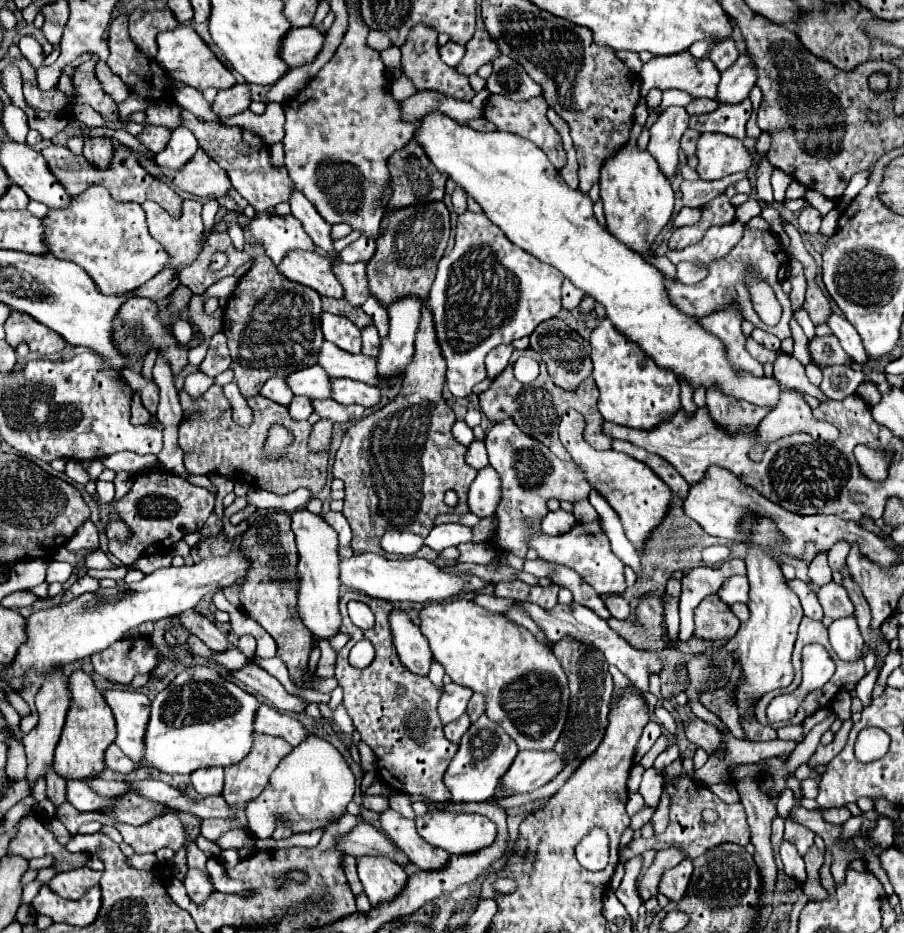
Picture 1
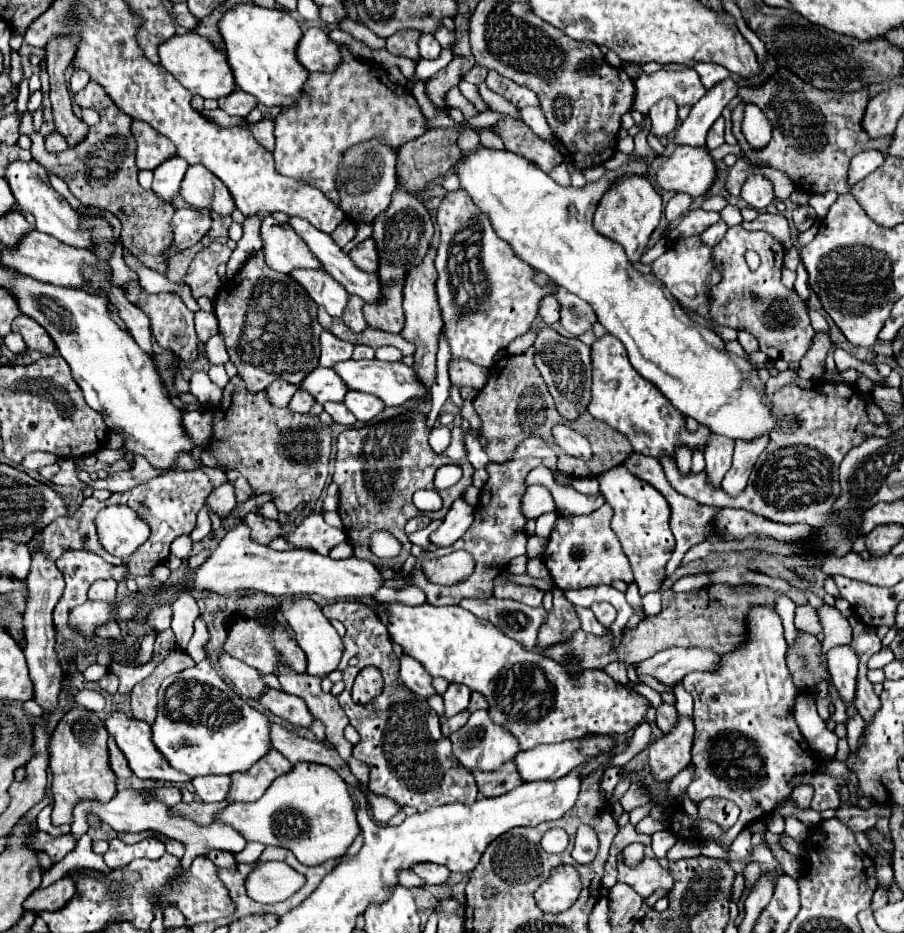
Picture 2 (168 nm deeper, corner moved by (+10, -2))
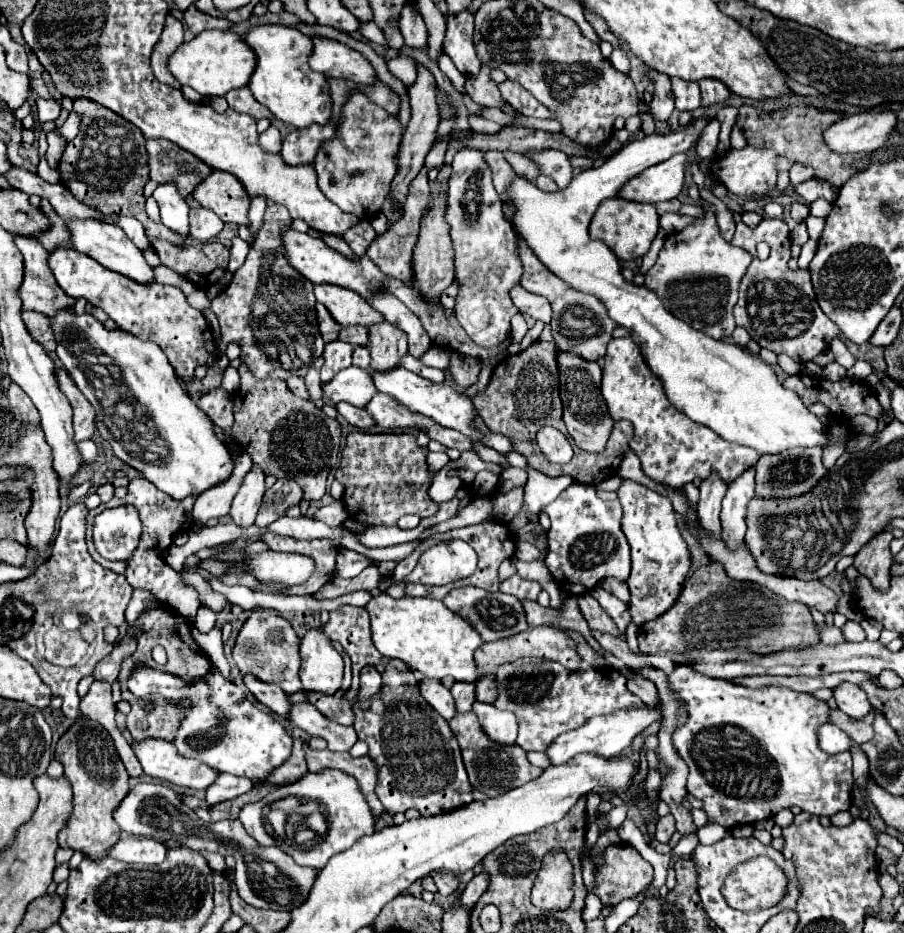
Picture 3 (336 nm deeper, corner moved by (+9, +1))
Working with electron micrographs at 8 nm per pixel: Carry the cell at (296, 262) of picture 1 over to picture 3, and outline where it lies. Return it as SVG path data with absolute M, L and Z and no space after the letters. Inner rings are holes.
M314 286L314 294L340 326L358 324L370 328L384 320L378 310L364 302L364 298L352 294L352 290L340 290L340 286Z

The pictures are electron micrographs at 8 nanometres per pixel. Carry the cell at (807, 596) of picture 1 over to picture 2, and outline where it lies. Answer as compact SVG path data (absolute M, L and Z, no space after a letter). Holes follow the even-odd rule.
M809 603L797 607L797 613L795 613L795 627L797 627L797 629L803 629L803 631L807 631L807 633L813 633L813 635L817 635L817 633L821 631L817 611L815 611Z

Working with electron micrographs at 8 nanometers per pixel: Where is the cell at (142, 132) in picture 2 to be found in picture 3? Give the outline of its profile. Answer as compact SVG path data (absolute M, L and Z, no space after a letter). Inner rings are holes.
M148 140L150 154L150 178L158 184L176 182L180 196L190 196L194 188L212 172L200 158L188 154L180 146L168 140Z

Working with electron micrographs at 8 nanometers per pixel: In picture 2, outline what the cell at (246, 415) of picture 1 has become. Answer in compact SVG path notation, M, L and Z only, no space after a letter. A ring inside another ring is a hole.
M223 365L211 367L211 369L209 369L209 377L211 377L211 381L213 381L217 387L225 387L225 385L227 385L227 381L229 381L229 377L227 377L227 373L225 373Z

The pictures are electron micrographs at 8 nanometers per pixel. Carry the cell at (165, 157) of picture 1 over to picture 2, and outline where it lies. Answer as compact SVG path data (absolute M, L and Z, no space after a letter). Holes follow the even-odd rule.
M169 157L163 161L159 167L155 167L155 181L153 181L153 191L165 199L171 201L179 193L179 183L187 171L187 161L181 157Z

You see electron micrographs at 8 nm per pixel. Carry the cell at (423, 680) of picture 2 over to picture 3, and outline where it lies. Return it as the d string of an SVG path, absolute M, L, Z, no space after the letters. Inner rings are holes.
M424 680L420 684L420 694L428 700L428 704L446 720L456 716L456 704L448 688L444 688L438 680Z

